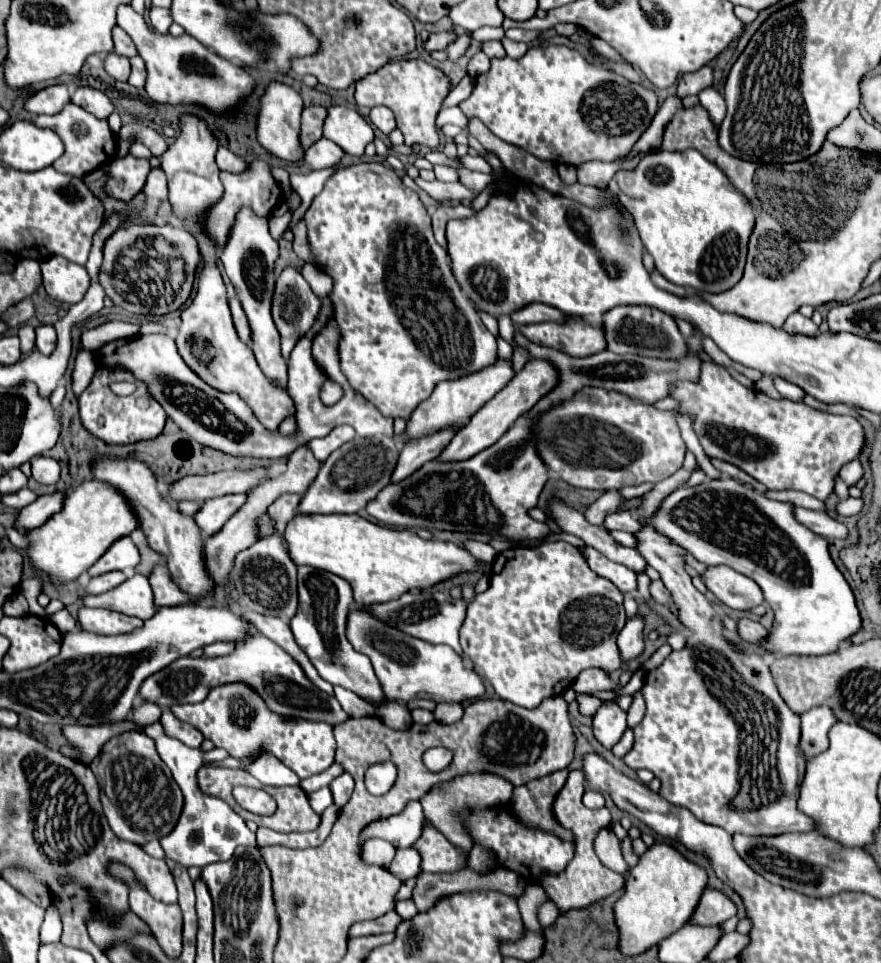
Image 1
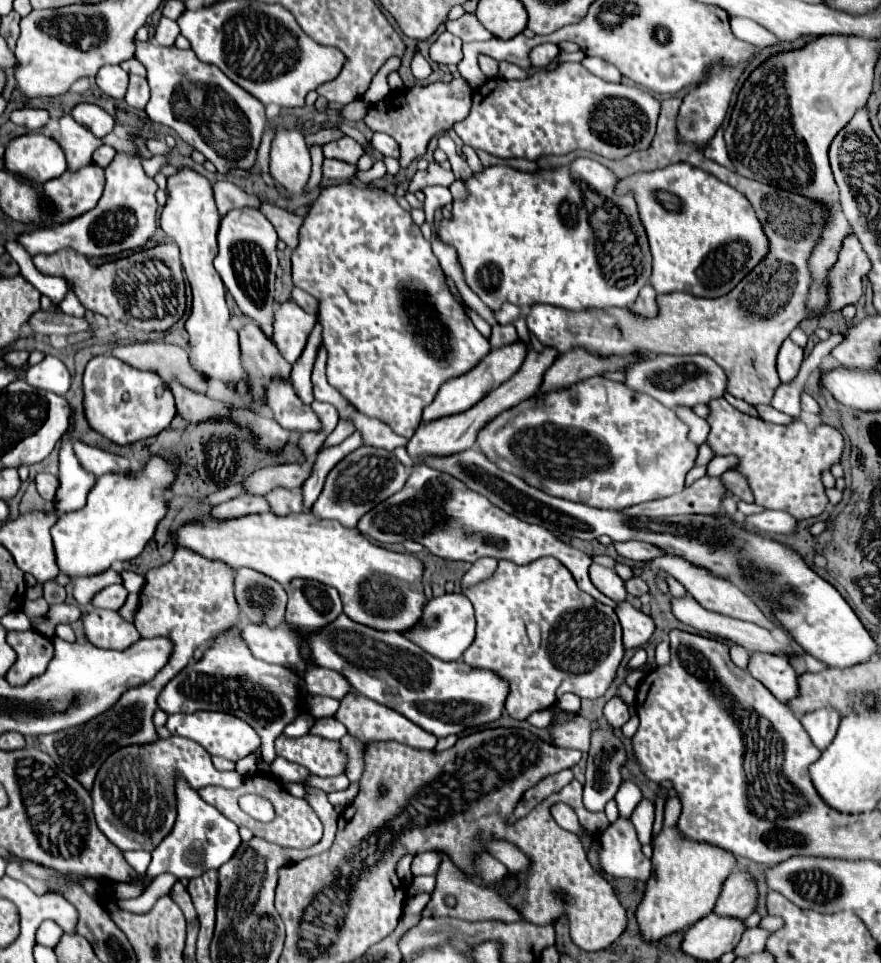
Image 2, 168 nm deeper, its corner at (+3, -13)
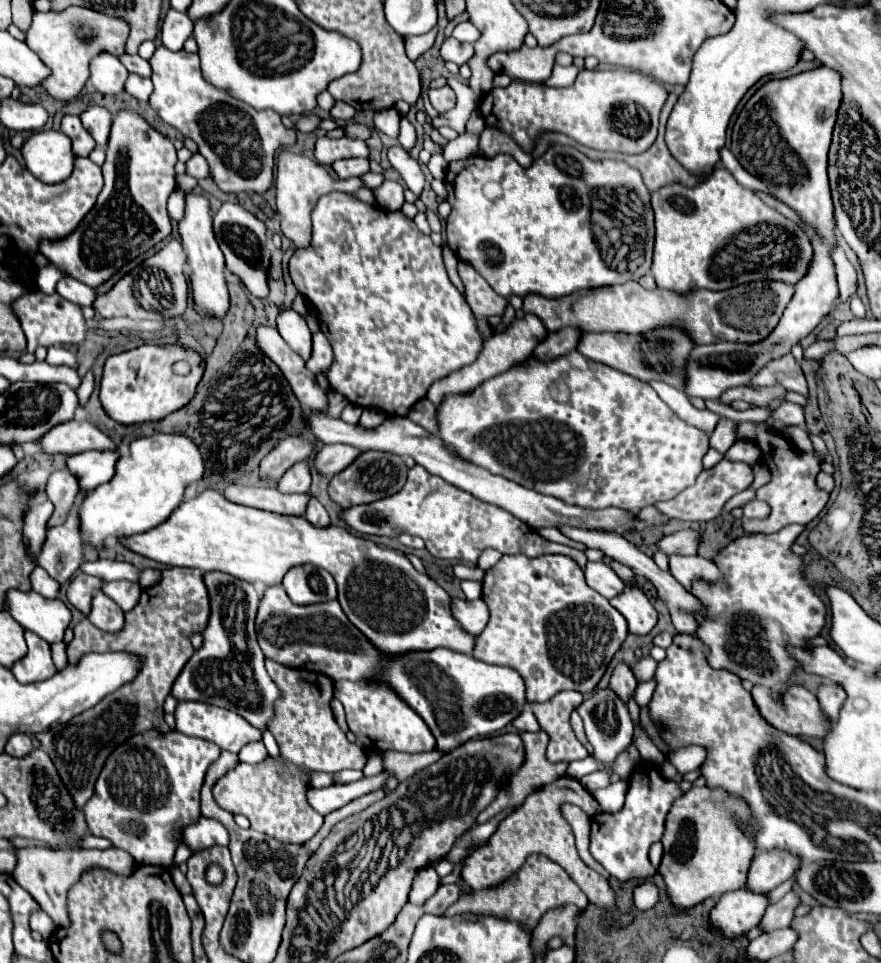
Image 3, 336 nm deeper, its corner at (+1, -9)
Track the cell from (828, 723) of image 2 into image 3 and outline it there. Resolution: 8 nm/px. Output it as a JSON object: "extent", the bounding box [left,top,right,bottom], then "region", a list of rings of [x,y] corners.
{"extent":[818,685,846,723],"region":[[[824,685],[820,687],[818,695],[820,699],[820,707],[824,707],[824,713],[828,713],[828,719],[832,719],[832,723],[838,719],[838,711],[846,699],[844,691],[838,689],[838,685]]]}

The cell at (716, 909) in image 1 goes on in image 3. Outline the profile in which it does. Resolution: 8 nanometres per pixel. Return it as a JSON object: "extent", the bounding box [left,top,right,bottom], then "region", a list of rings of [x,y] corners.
{"extent":[746,851,798,893],"region":[[[756,851],[746,875],[746,889],[752,893],[768,893],[790,879],[798,869],[798,857],[784,851]]]}

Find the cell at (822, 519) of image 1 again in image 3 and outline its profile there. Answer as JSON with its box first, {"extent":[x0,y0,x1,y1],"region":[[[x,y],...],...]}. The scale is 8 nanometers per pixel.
{"extent":[744,499,770,519],"region":[[[754,499],[752,503],[744,505],[744,517],[748,517],[748,519],[764,519],[768,515],[770,515],[770,507],[764,501]]]}

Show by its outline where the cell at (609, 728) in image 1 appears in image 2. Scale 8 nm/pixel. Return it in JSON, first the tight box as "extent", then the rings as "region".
{"extent":[604,695,630,729],"region":[[[614,695],[606,707],[604,707],[604,719],[614,727],[614,729],[620,729],[628,719],[630,719],[630,713],[628,713],[628,705],[618,697]]]}

